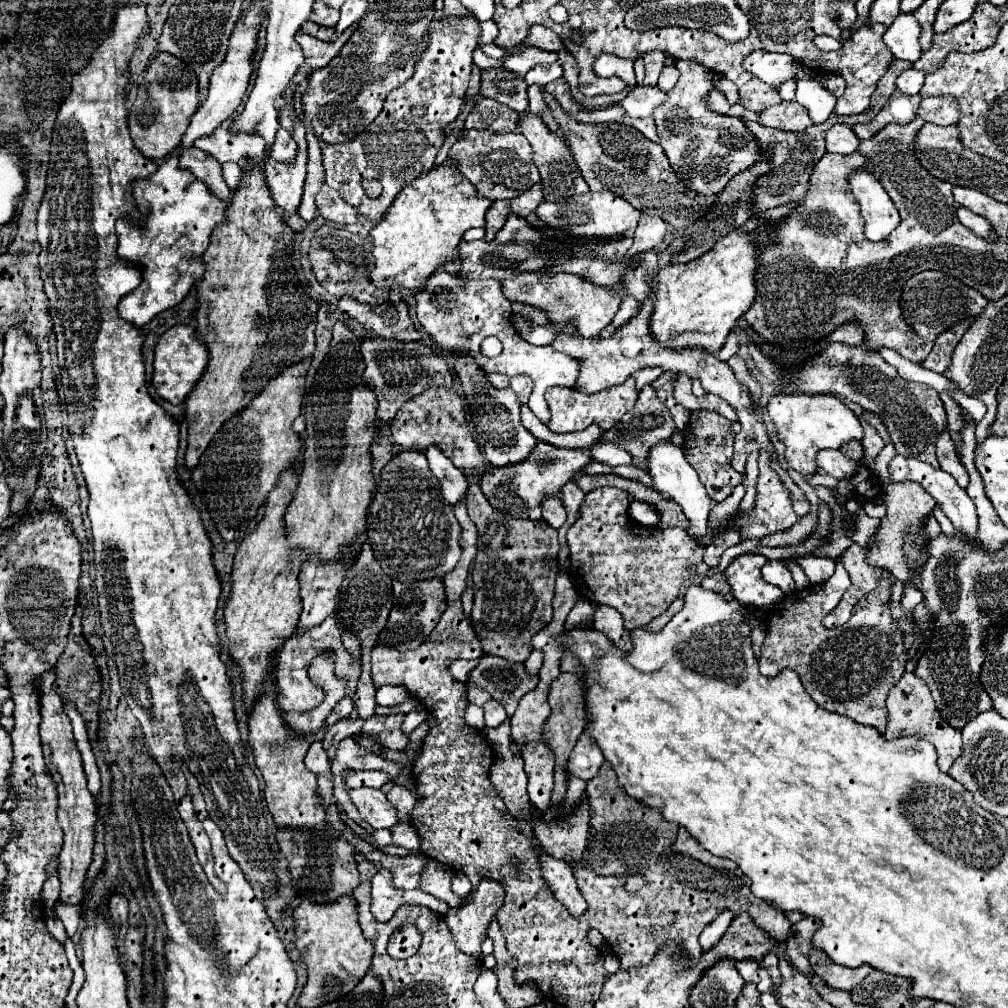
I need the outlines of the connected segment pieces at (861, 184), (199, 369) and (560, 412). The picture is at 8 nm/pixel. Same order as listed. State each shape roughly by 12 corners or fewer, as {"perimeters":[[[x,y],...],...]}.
{"perimeters":[[[862,169],[850,187],[866,237],[884,241],[900,215],[880,181]],[[188,325],[168,329],[154,351],[156,393],[182,405],[208,365]],[[634,377],[585,395],[548,387],[556,433],[610,431],[634,407]]]}

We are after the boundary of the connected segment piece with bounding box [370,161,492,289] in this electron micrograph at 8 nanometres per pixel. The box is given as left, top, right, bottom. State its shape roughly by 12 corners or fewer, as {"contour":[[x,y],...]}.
{"contour":[[456,161],[404,185],[374,239],[376,287],[422,287],[492,201]]}

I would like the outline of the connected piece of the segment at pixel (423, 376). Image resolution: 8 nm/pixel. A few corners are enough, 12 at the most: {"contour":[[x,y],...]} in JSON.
{"contour":[[362,339],[378,421],[428,387],[454,387],[430,345]]}

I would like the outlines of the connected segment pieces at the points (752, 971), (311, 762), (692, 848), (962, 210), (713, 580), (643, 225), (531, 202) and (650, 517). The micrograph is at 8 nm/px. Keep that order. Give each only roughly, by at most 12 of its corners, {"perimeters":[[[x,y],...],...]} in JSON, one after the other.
{"perimeters":[[[738,961],[736,969],[746,983],[758,983],[756,961]],[[322,743],[308,749],[306,765],[316,775],[332,777]],[[684,827],[672,849],[716,869],[736,869],[734,861],[708,853]],[[958,207],[956,215],[968,229],[986,237],[994,235],[986,219]],[[724,573],[708,575],[704,587],[732,599],[728,577]],[[642,217],[628,255],[650,251],[664,241],[668,225]],[[534,185],[512,199],[512,213],[526,217],[544,201],[542,187]],[[632,501],[628,513],[644,527],[658,525],[658,513],[642,501]]]}

